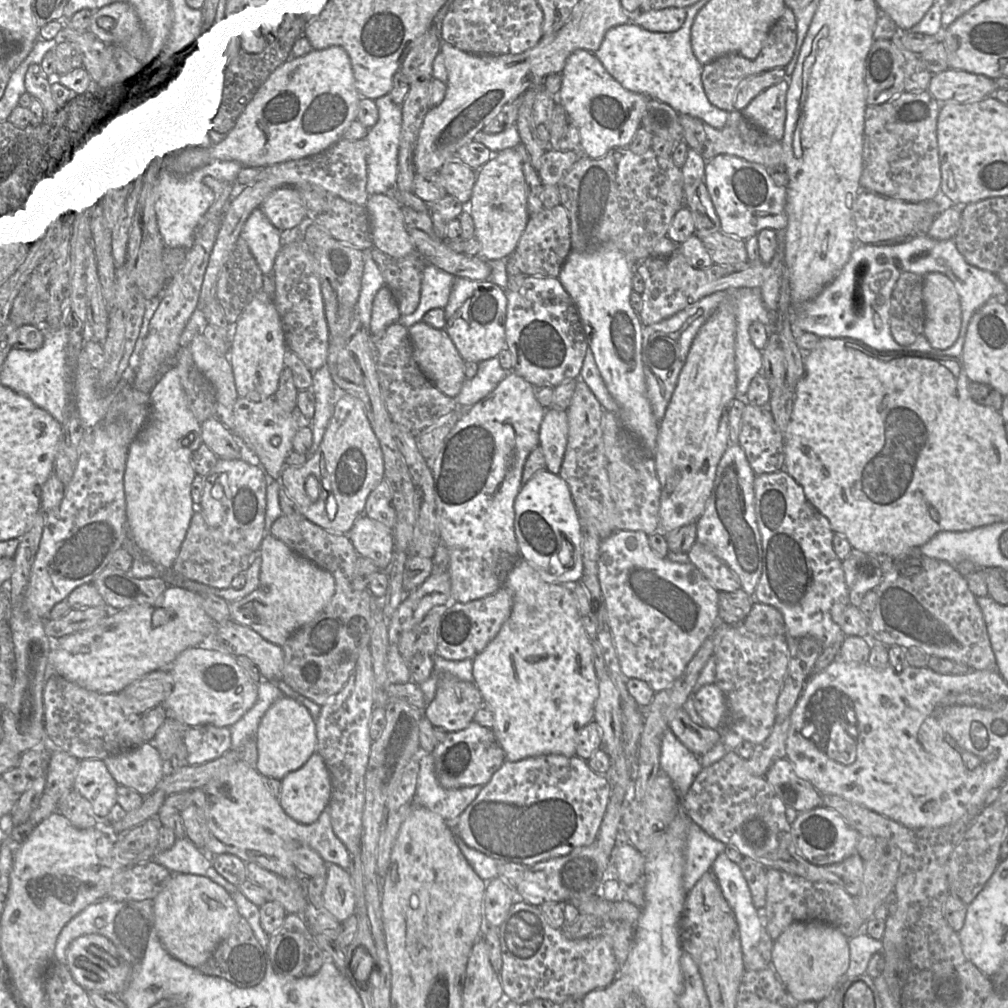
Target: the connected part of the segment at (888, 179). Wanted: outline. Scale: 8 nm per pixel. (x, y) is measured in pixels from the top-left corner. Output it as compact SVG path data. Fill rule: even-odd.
M928 90L904 91L891 100L867 106L864 116L861 190L910 203L932 200L940 193L937 144L940 103Z

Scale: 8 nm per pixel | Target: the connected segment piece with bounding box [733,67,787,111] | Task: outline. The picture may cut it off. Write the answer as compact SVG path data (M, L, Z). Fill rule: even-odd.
M776 67L745 78L735 92L733 100L734 109L736 111L743 111L756 96L781 82L786 75L786 67Z

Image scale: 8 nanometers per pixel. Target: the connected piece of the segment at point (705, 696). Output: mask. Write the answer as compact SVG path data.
M714 683L698 690L693 697L693 705L707 728L721 728L726 716L726 702L722 691Z

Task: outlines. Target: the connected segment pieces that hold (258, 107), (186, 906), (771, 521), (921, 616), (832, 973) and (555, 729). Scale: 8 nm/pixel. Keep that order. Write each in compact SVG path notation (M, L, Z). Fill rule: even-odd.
M331 45L323 49L311 49L309 52L302 56L293 57L287 59L280 66L278 66L274 71L270 73L268 78L264 83L255 91L250 100L243 105L240 112L236 115L234 120L231 122L230 127L225 132L222 133L221 140L214 145L205 146L203 148L179 148L171 153L167 153L164 158L162 158L162 168L166 168L168 171L177 176L184 176L191 171L200 168L213 160L225 160L225 161L236 161L243 165L244 167L255 167L264 168L267 165L273 165L280 162L285 162L288 160L297 160L305 157L315 155L319 152L330 147L332 144L337 142L342 138L343 132L350 125L350 123L356 119L358 102L360 99L360 94L355 87L353 72L351 69L351 64L346 51L336 45Z
M173 874L167 886L153 900L155 927L163 947L187 966L197 968L206 962L219 943L241 918L228 892L209 878L193 874Z
M785 470L756 475L754 491L755 514L762 542L762 571L754 599L782 614L787 638L812 637L823 649L842 643L846 636L840 628L839 619L849 605L849 589L842 561L833 548L834 532L828 519L808 501L802 486Z
M912 548L896 556L881 557L895 562L898 577L884 577L877 587L877 603L869 620L869 639L873 644L903 649L917 647L930 656L946 658L969 667L971 670L996 670L996 658L992 650L982 611L976 596L970 591L966 577L955 567L941 560L924 555L920 548Z
M807 921L792 923L774 940L771 967L794 1003L819 1002L829 994L838 979L846 973L849 961L849 939L839 929L824 922Z
M519 559L517 564L509 572L505 585L513 597L513 605L509 618L502 625L497 636L485 647L485 649L473 658L474 683L478 687L482 698L487 702L494 714L494 726L492 728L505 758L508 761L517 762L529 757L549 754L576 756L577 736L581 729L594 720L594 707L599 695L598 677L592 660L591 640L587 636L582 619L577 610L577 602L572 591L566 585L551 584L542 579L539 572L527 561Z

